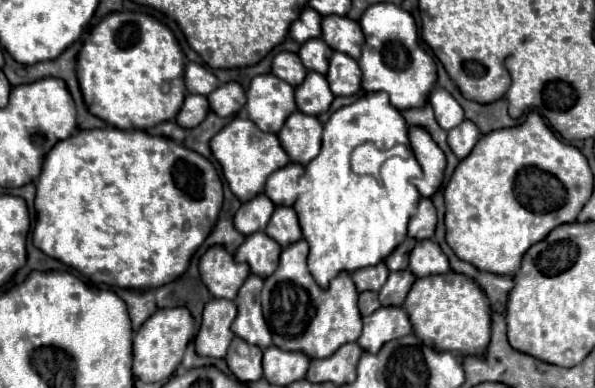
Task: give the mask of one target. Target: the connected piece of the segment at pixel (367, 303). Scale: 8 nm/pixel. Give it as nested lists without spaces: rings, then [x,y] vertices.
[[[365,291],[365,293],[359,295],[359,311],[361,311],[361,315],[371,315],[379,307],[381,307],[381,303],[377,299],[377,293]]]

